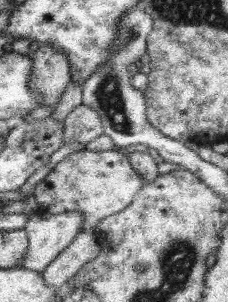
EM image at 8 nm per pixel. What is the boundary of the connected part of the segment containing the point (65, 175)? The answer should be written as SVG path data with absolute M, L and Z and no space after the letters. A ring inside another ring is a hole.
M112 149L106 151L80 150L70 153L60 162L54 165L53 169L40 181L33 190L34 199L36 199L40 213L50 212L52 215L70 213L71 211L81 211L84 215L84 226L81 231L94 230L102 219L109 215L114 215L124 211L129 203L132 203L145 186L145 177L133 167L129 162L129 156L121 149Z

